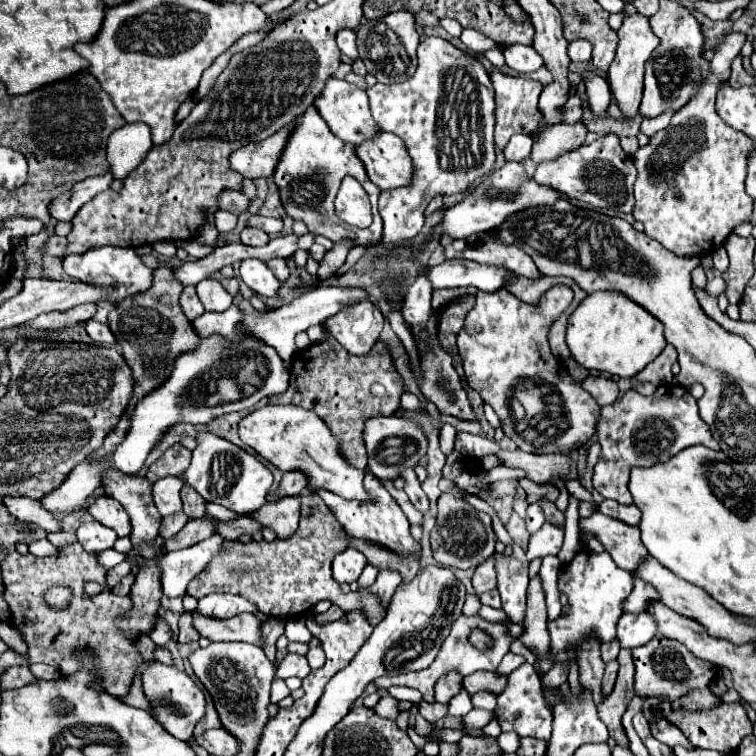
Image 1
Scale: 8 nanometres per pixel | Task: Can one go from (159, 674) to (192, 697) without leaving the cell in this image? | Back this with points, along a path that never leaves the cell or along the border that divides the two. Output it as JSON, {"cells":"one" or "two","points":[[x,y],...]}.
{"cells":"one","points":[[177,689]]}

